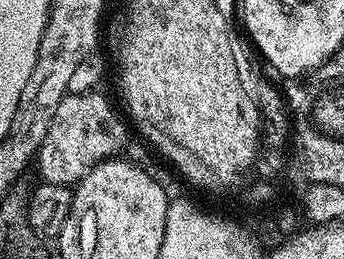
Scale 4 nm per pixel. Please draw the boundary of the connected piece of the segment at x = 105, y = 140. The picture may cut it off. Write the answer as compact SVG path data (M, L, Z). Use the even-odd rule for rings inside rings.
M100 92L66 93L58 104L54 118L50 120L49 132L39 149L41 179L59 186L75 184L85 178L98 163L117 157L123 146L124 126Z

